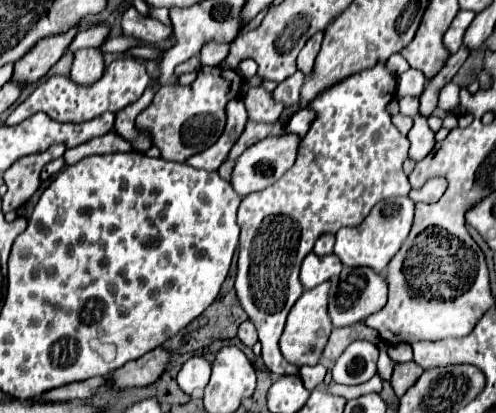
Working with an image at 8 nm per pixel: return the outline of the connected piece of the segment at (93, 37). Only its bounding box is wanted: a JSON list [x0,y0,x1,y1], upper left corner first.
[68,25,108,53]

